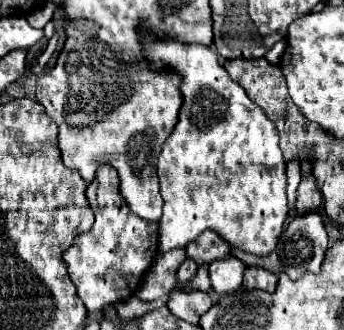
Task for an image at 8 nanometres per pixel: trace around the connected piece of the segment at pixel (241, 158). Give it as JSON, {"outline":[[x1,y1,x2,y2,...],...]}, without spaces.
{"outline":[[145,21,137,27,139,43,143,45,143,59,155,73,175,71,181,77,183,105,179,111,179,123,169,139,163,143,157,163,157,175,161,183,161,195,165,201,163,217,159,221,159,251,185,247,197,239,203,231,215,231,225,243,257,257,267,257,283,231,289,217,287,201,287,167,279,149,279,133,273,121,267,119,263,109,255,105,247,93,229,77,219,63,217,51,205,45,181,43,175,37,149,29]]}

